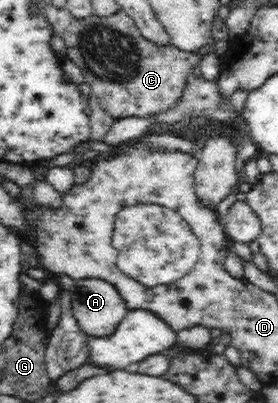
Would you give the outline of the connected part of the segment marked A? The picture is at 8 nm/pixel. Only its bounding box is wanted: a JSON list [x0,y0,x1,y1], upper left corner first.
[72,279,129,336]

